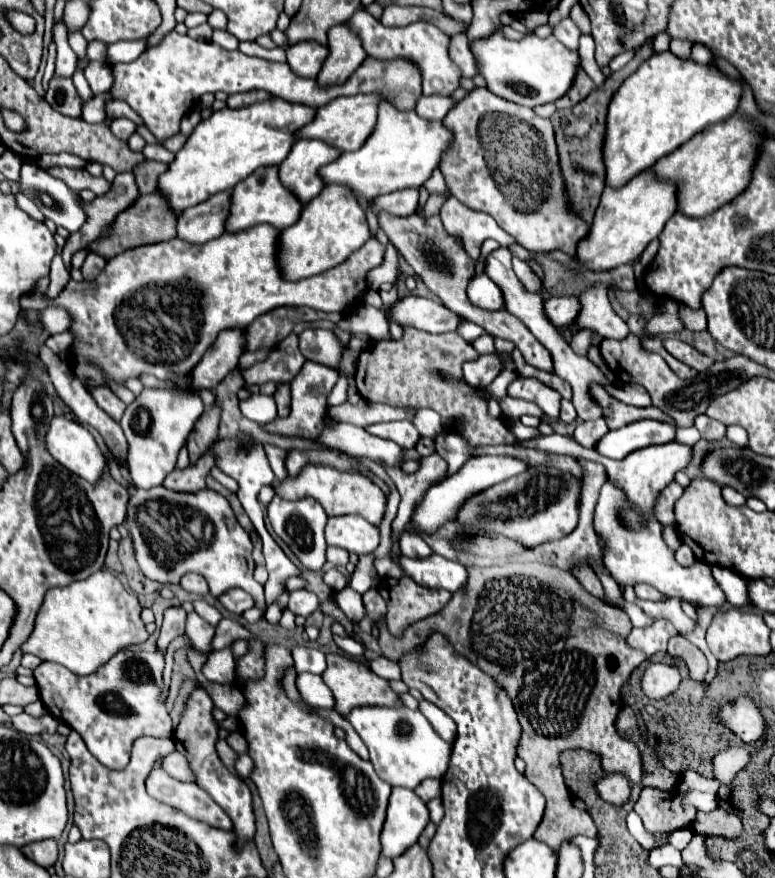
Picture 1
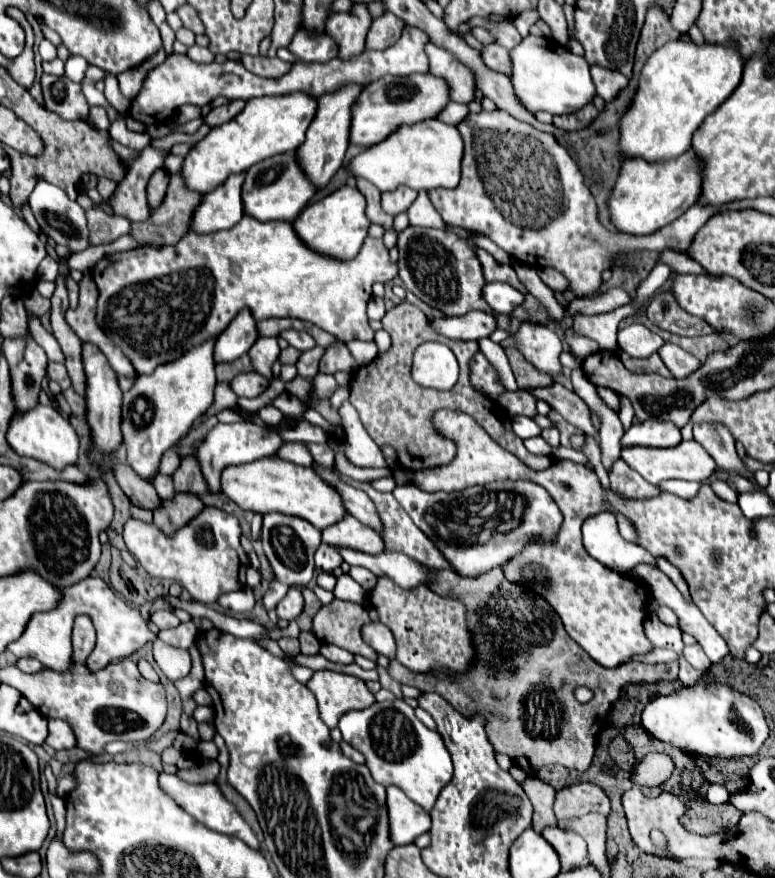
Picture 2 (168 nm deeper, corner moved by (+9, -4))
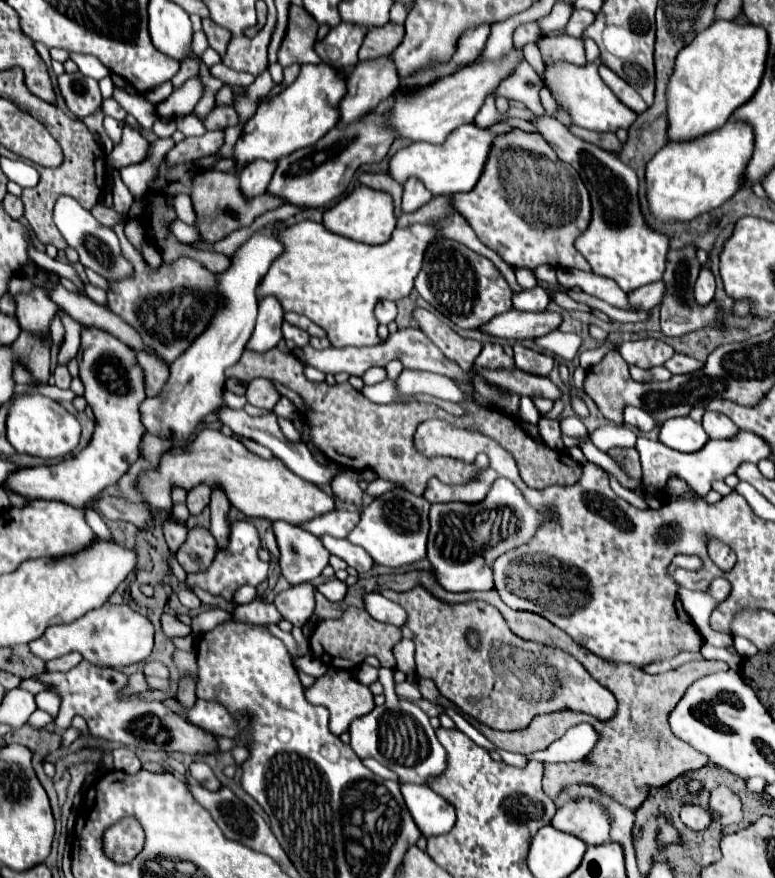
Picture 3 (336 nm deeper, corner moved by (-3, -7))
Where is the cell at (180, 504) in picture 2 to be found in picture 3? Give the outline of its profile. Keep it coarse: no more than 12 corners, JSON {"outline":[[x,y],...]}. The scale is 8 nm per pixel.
{"outline":[[204,527],[188,531],[176,551],[186,573],[212,563],[216,539]]}

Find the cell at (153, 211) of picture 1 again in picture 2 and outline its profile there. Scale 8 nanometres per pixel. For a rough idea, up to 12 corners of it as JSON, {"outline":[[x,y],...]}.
{"outline":[[172,174],[162,206],[132,236],[152,246],[190,232],[202,194]]}

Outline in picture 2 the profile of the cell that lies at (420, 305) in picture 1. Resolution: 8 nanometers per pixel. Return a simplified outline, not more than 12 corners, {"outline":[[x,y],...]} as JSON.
{"outline":[[480,310],[432,320],[442,336],[454,340],[488,338],[496,316]]}

